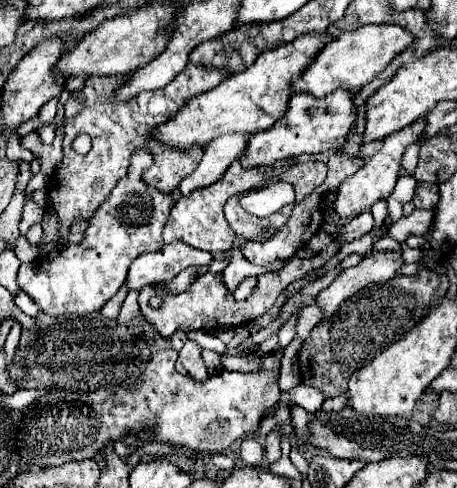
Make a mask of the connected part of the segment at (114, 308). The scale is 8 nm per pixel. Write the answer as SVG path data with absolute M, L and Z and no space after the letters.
M124 281L122 283L122 287L118 289L118 293L102 307L102 311L100 313L104 313L104 317L108 317L108 319L116 319L118 317L118 313L120 313L120 307L122 307L122 301L126 299L126 295L128 295L128 283Z

